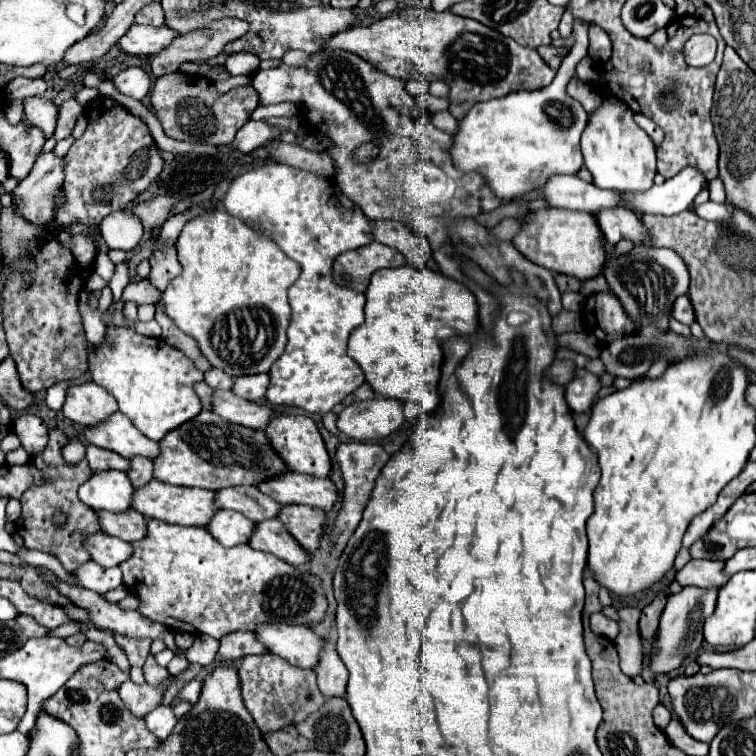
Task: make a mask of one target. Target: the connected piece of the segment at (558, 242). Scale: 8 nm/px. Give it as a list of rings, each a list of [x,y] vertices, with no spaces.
[[[543,209],[525,215],[525,225],[519,235],[515,235],[513,245],[533,263],[553,271],[573,275],[581,281],[589,281],[603,271],[605,263],[605,247],[603,247],[603,231],[599,231],[599,223],[593,213],[571,211],[571,209]]]

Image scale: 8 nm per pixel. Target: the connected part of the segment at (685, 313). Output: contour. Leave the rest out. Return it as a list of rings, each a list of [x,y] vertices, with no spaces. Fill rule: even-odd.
[[[683,295],[683,297],[679,297],[679,299],[675,301],[673,317],[675,317],[677,321],[685,323],[685,325],[691,325],[691,323],[695,321],[695,311],[693,311],[691,301],[689,301],[689,297],[687,297],[687,295]]]

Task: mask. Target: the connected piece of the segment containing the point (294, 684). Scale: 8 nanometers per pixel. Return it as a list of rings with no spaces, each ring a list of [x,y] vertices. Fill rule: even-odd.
[[[273,653],[243,657],[239,667],[239,679],[243,687],[245,707],[253,715],[261,735],[269,735],[271,731],[279,731],[287,725],[297,725],[325,703],[325,697],[317,689],[313,671],[293,667]]]

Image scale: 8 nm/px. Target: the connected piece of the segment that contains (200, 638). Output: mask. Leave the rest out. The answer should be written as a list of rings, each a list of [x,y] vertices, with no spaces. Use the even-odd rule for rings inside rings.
[[[197,635],[191,649],[181,651],[191,663],[199,663],[201,667],[207,667],[215,661],[215,653],[219,649],[219,641],[208,635]]]

